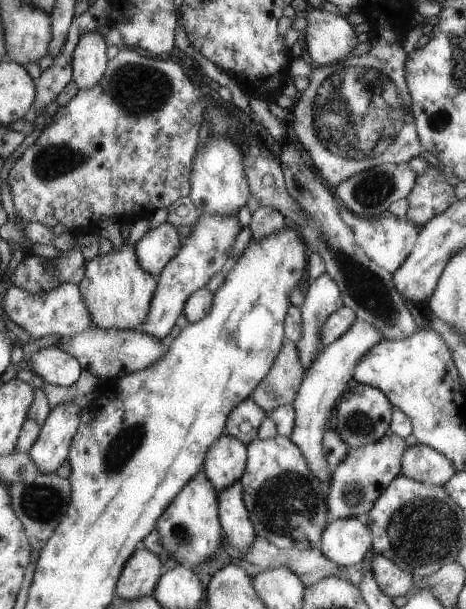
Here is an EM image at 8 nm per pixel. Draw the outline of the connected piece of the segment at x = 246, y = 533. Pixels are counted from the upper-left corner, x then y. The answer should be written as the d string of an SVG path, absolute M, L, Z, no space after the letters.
M240 480L219 492L218 505L224 538L235 550L245 550L256 535L244 503L243 485Z

